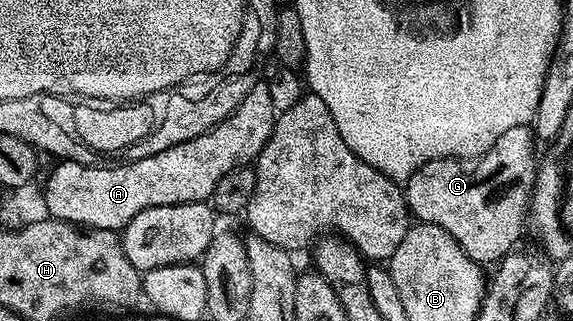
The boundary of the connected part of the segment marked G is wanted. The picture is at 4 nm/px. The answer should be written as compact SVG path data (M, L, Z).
M512 125L510 131L500 136L480 157L471 159L443 157L418 167L403 186L409 214L417 222L442 227L442 231L450 234L460 244L462 251L466 251L466 255L470 255L470 259L477 261L481 267L498 263L507 253L517 248L516 240L520 237L524 213L526 217L532 190L536 184L538 168L536 148L538 142L528 125Z

